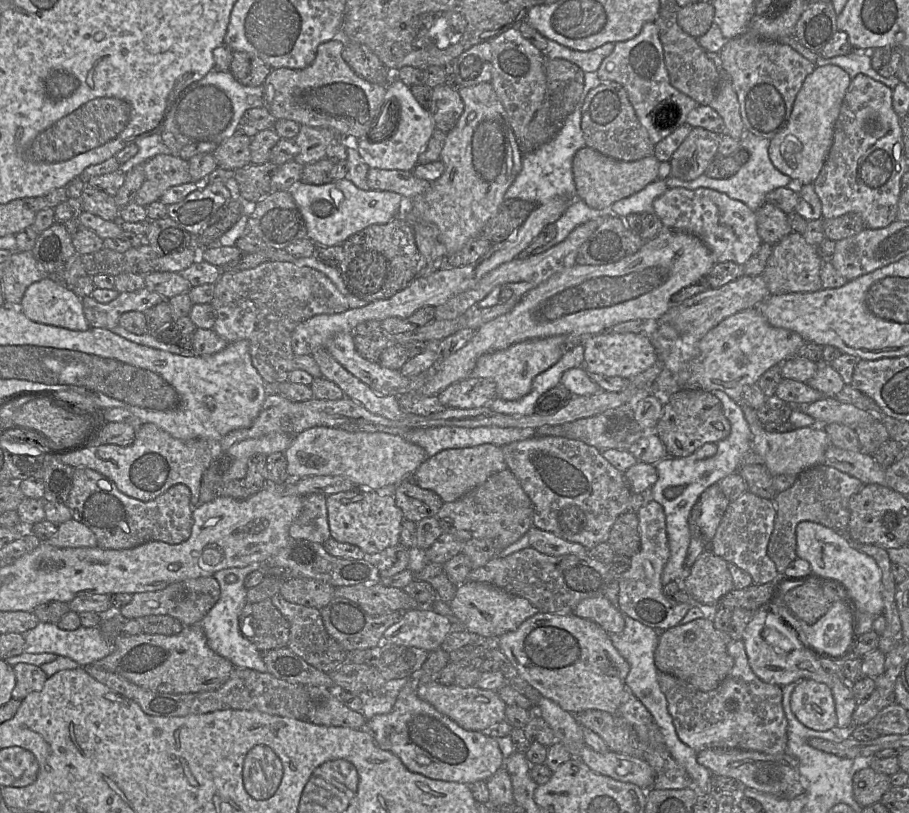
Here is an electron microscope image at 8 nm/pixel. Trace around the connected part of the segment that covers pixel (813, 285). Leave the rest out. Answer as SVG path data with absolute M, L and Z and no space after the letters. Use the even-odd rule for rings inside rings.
M792 232L773 245L772 253L761 275L765 279L770 295L815 292L823 288L820 278L822 264L817 246L808 244L802 234Z

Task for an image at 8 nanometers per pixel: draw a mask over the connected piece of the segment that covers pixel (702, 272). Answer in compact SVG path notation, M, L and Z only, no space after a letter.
M666 227L655 238L645 242L638 252L616 262L603 265L575 264L530 289L511 311L482 325L465 346L433 365L426 371L429 373L428 379L418 393L424 396L437 395L449 385L471 376L478 358L483 354L503 350L522 341L556 335L586 338L630 320L654 323L671 307L670 299L675 293L704 278L714 265L709 248L697 236Z

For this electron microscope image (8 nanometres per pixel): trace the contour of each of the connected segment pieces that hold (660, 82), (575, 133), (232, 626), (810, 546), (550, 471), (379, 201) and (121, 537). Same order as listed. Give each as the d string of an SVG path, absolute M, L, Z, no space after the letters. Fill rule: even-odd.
M654 21L646 23L635 37L613 43L615 48L602 61L597 76L602 83L617 82L623 86L639 122L647 130L650 140L655 145L683 126L688 113L699 104L671 85L659 29Z
M580 100L575 110L567 117L564 126L550 142L541 145L535 151L522 154L522 168L514 182L507 189L505 199L521 199L536 205L547 203L555 197L565 197L571 201L577 199L572 163L575 153L586 147L581 130Z
M254 562L245 567L232 567L215 572L213 577L220 585L220 598L199 622L206 635L207 643L214 652L229 660L235 668L249 668L258 672L266 672L267 667L262 659L261 652L241 634L239 617L247 603L247 589L244 585L244 579L250 573L262 571L262 569L263 563ZM229 574L236 575L237 581L235 583L229 584L226 582L225 578Z
M802 521L796 526L796 554L797 558L810 564L815 576L832 583L845 593L854 615L856 611L874 617L883 614L880 568L872 557L854 549L845 534L839 534L816 522Z
M534 436L502 447L508 469L519 480L534 505L534 527L551 532L587 549L606 543L616 519L628 511L632 492L624 473L614 468L600 450L580 440L557 436Z
M346 178L334 180L322 185L311 185L298 182L298 184L294 184L288 191L291 193L305 220L308 238L317 246L322 247L343 245L349 237L362 231L368 226L374 224L386 224L395 217L401 217L404 212L404 205L409 200L393 191L362 190Z
M86 467L74 468L72 488L67 500L72 518L86 525L96 536L97 547L102 549L130 549L150 541L161 541L167 544L179 544L191 535L193 526L193 509L190 489L184 484L176 484L165 493L149 502L127 496L108 477Z

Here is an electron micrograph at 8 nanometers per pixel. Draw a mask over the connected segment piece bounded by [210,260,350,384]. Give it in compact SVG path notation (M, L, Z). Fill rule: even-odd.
M269 260L264 263L261 263L255 268L242 270L234 273L222 272L222 275L214 283L214 286L215 286L214 295L210 304L212 305L212 307L216 312L216 321L212 329L217 333L218 336L224 339L227 343L236 342L239 340L248 341L250 346L250 356L252 364L259 373L259 375L261 376L261 378L263 379L263 381L265 381L267 384L279 384L289 381L289 374L295 369L293 366L293 358L295 354L292 350L291 336L292 332L299 323L315 315L336 314L336 313L345 312L348 309L350 309L346 296L343 295L337 289L334 283L326 275L313 268L297 266L292 262L276 262Z

